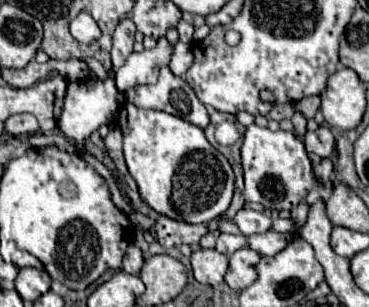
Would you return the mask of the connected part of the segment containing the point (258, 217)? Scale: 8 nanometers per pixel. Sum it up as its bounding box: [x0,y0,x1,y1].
[234,209,272,237]

